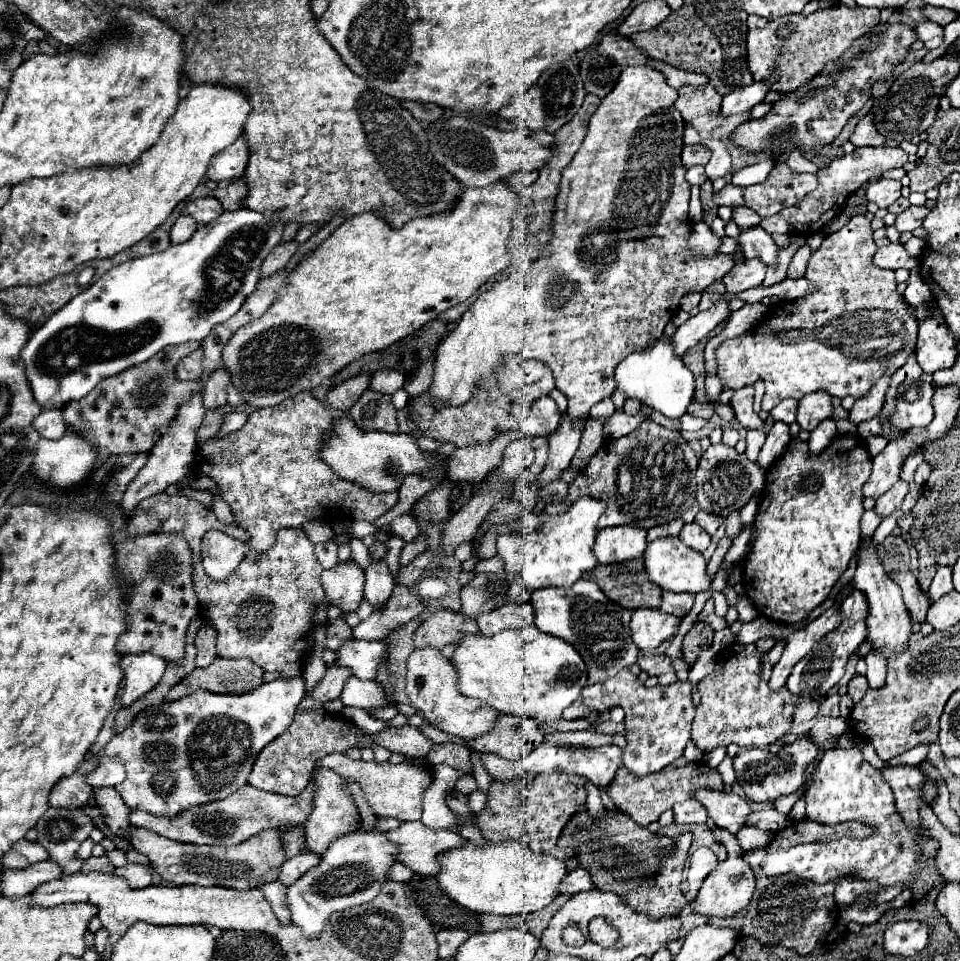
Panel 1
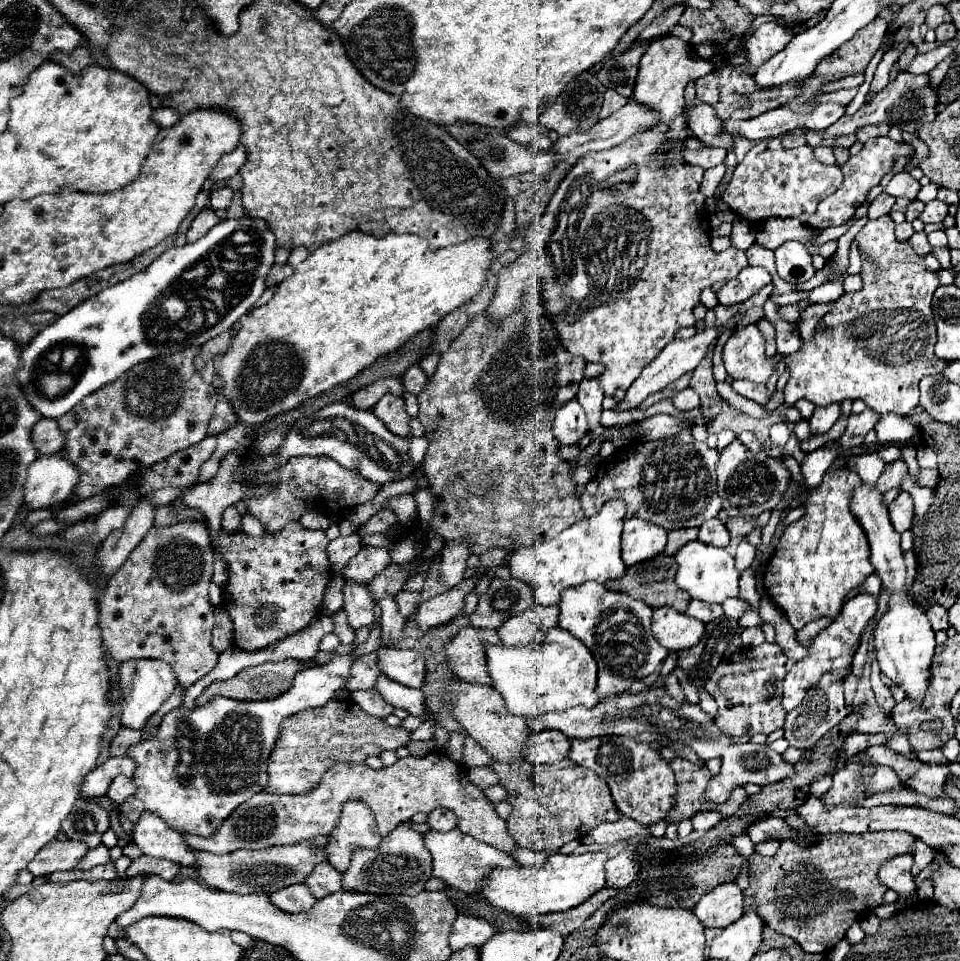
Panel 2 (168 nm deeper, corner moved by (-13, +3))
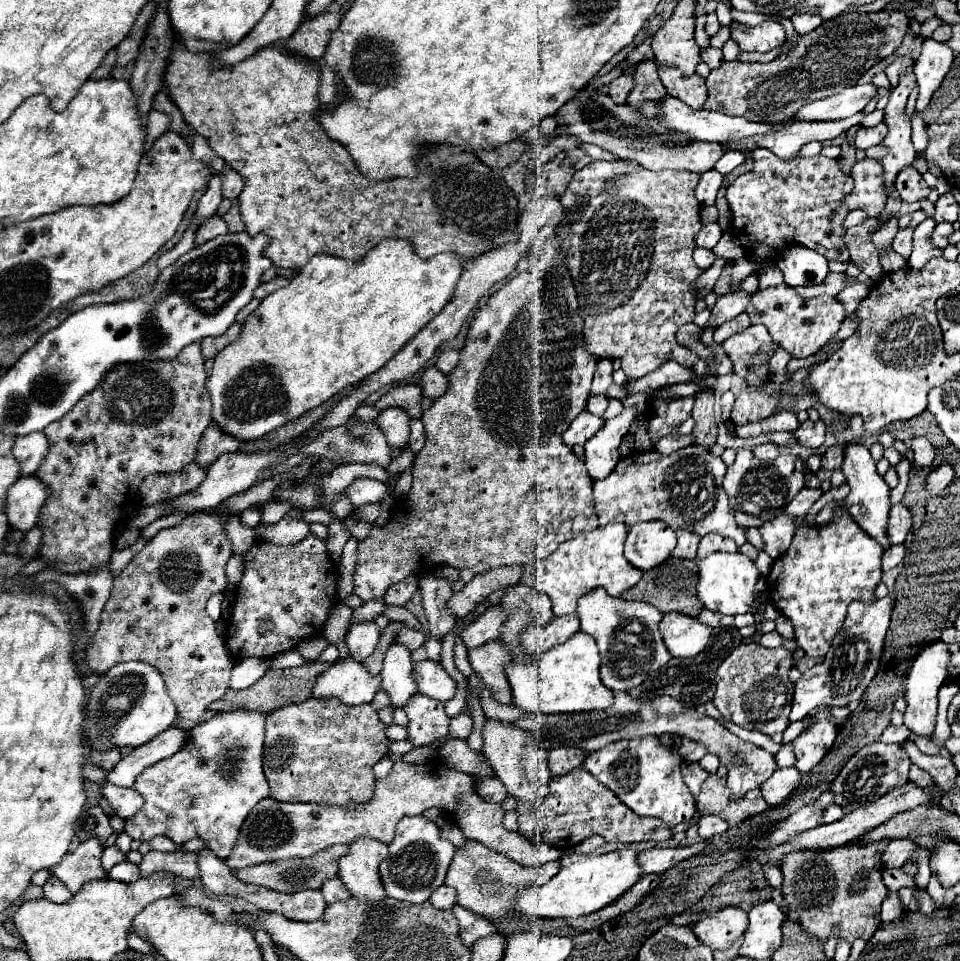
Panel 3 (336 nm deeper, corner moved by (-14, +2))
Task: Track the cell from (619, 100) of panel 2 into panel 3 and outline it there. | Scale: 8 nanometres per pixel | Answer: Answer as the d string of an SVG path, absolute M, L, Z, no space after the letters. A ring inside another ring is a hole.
M624 72L622 76L618 76L616 80L612 80L612 82L608 84L608 96L610 96L616 104L626 104L626 96L630 94L632 86L634 86L632 74Z

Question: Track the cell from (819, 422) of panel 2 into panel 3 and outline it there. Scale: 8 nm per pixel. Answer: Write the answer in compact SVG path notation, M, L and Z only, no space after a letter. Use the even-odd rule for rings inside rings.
M806 420L802 422L796 430L794 430L794 438L806 446L806 448L820 448L824 444L824 436L826 436L826 426L822 420L818 422L812 422L812 420Z

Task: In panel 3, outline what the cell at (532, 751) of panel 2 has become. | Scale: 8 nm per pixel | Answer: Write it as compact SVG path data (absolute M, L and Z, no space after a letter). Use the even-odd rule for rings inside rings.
M556 748L548 752L548 764L552 770L552 776L568 774L582 766L586 758L586 752L580 748Z

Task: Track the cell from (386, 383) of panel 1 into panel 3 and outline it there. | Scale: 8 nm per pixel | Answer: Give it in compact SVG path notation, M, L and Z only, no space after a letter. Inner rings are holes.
M434 366L428 368L428 370L422 374L422 382L420 382L420 386L422 386L424 396L426 396L426 398L432 398L432 400L440 398L440 396L446 394L446 390L450 388L446 374L440 372L440 370L434 368Z

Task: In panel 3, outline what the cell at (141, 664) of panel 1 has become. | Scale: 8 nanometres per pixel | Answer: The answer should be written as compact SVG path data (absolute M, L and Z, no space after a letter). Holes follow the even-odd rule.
M124 662L102 674L98 684L88 694L84 714L86 720L82 734L86 744L98 752L108 752L124 746L138 748L168 730L176 720L176 706L168 696L162 674L156 668L144 662Z

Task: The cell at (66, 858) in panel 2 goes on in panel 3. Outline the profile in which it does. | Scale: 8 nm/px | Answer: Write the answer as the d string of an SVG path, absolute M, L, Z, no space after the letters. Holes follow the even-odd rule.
M90 838L82 842L74 852L68 852L60 864L50 868L50 872L60 878L72 894L76 894L86 882L108 878L108 872L100 866L102 852L104 844L98 838Z

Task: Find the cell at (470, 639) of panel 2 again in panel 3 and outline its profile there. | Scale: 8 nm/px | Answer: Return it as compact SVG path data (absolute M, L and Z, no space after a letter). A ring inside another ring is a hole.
M492 640L468 652L470 666L480 676L482 684L492 692L492 698L508 706L512 706L512 690L506 678L506 664L510 662L510 658L512 656L498 640Z

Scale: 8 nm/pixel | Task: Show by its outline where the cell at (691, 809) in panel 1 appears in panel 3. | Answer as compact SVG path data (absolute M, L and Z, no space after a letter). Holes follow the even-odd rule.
M714 814L702 816L700 822L698 822L698 826L700 826L700 838L702 840L708 840L708 838L712 838L712 836L722 834L722 832L728 830L728 822L724 822L720 816L714 816Z

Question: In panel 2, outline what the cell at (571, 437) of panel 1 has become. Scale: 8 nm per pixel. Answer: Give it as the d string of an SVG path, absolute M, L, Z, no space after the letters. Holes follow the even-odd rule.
M583 379L579 385L579 393L577 393L577 401L581 403L581 407L587 413L587 423L589 423L589 437L599 437L605 429L601 427L599 419L603 413L601 401L603 401L603 391L599 389L595 379Z

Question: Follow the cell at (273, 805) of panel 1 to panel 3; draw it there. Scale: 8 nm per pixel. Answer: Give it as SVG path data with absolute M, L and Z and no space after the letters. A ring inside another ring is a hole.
M440 760L440 772L432 762L428 764L396 762L392 772L376 782L374 798L368 804L358 806L356 810L348 810L342 806L288 804L288 802L276 802L274 798L260 800L254 806L254 810L248 814L240 830L240 838L234 846L234 852L226 860L226 864L232 870L240 870L264 862L308 858L334 844L350 844L356 838L366 838L366 836L376 838L382 844L390 844L400 818L410 814L412 816L422 814L432 806L448 814L456 814L456 822L460 824L468 840L476 840L522 866L542 866L562 856L562 850L558 850L556 846L548 846L544 842L528 842L522 834L506 830L502 824L504 818L502 806L484 802L470 786L468 774L456 772Z

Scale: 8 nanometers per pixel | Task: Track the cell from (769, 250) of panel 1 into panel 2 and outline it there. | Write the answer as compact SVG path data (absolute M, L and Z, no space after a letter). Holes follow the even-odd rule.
M785 241L773 253L775 253L775 267L781 279L789 283L805 283L815 275L811 255L799 241Z

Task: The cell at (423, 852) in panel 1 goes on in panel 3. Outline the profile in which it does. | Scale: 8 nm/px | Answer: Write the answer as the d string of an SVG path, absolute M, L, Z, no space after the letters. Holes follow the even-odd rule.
M468 840L466 846L458 848L454 854L454 860L446 874L446 886L456 890L458 904L462 908L472 910L474 914L480 914L482 918L502 920L502 918L514 914L516 894L524 886L542 886L544 882L548 882L552 876L558 874L560 866L562 866L560 862L548 862L538 868L526 868L526 866L520 866L520 864L504 858L504 854L488 850L480 842Z

